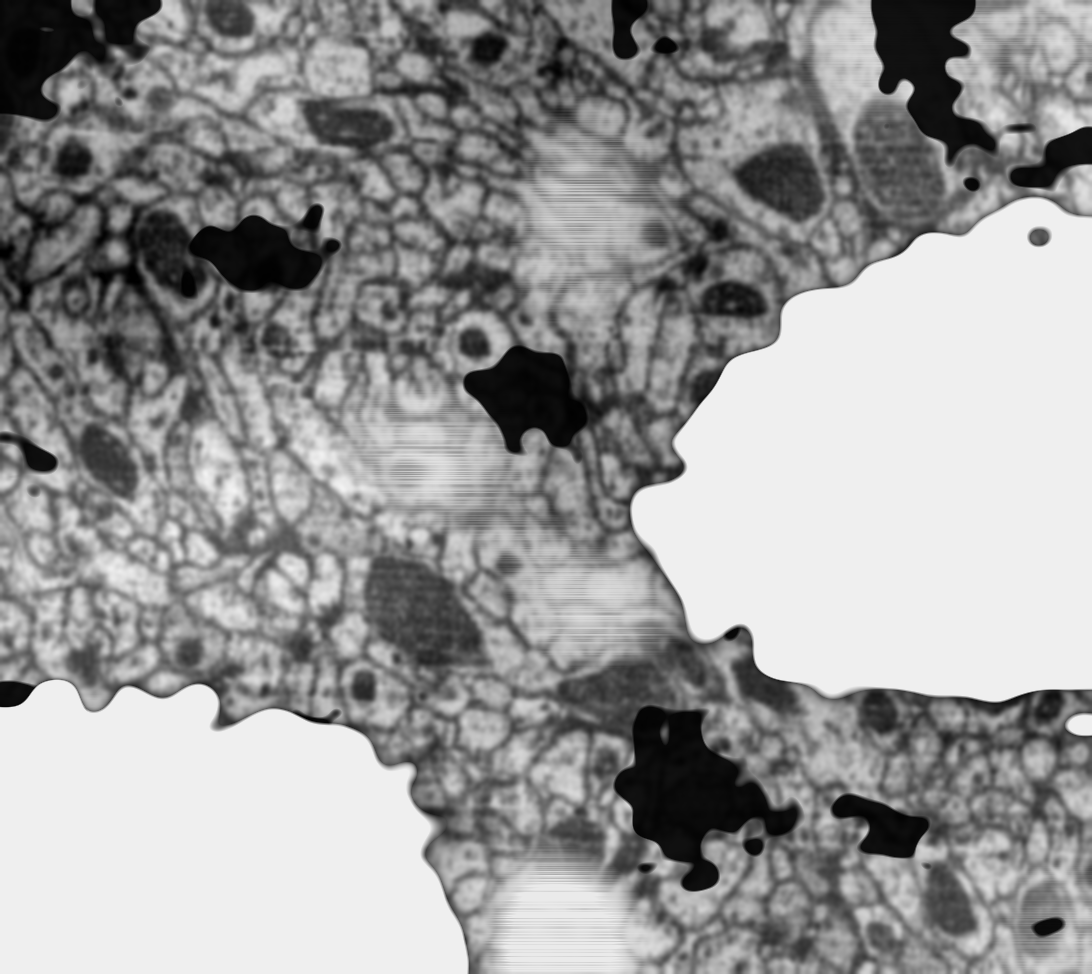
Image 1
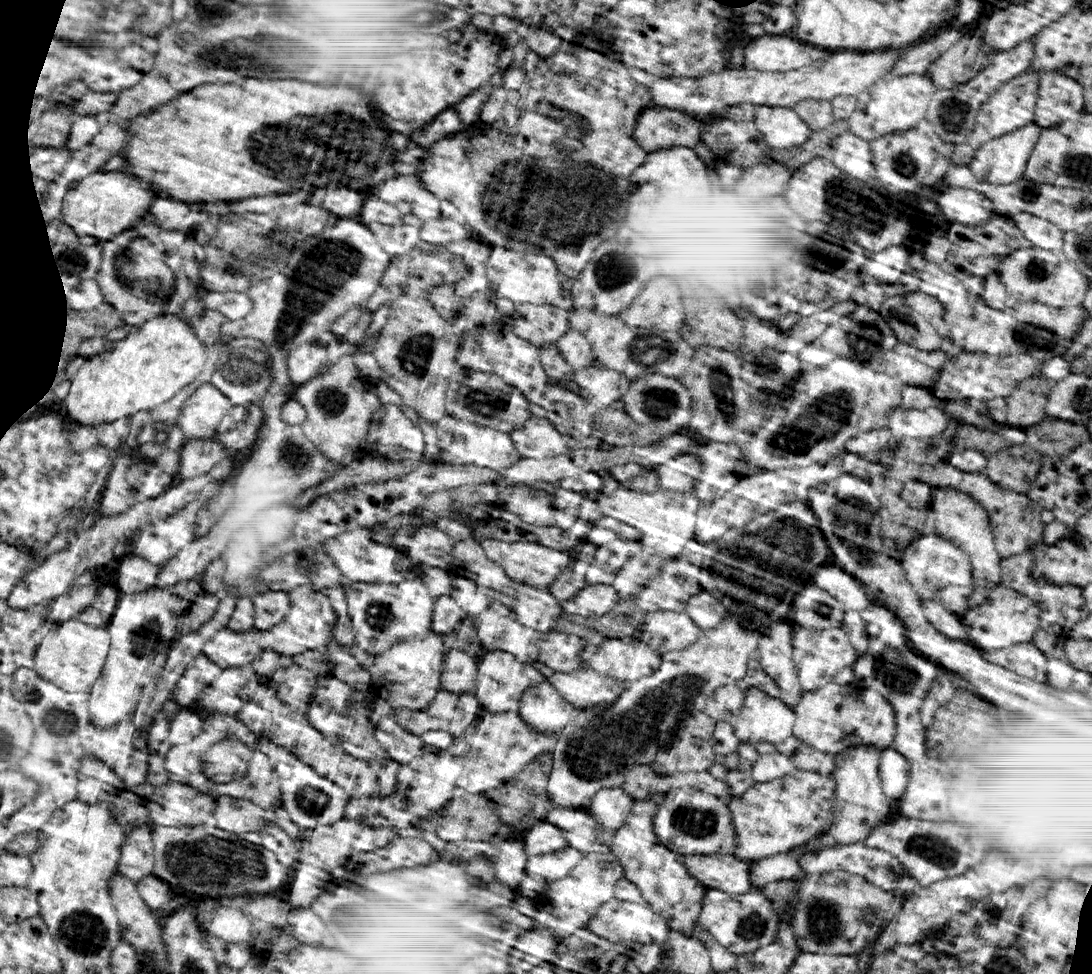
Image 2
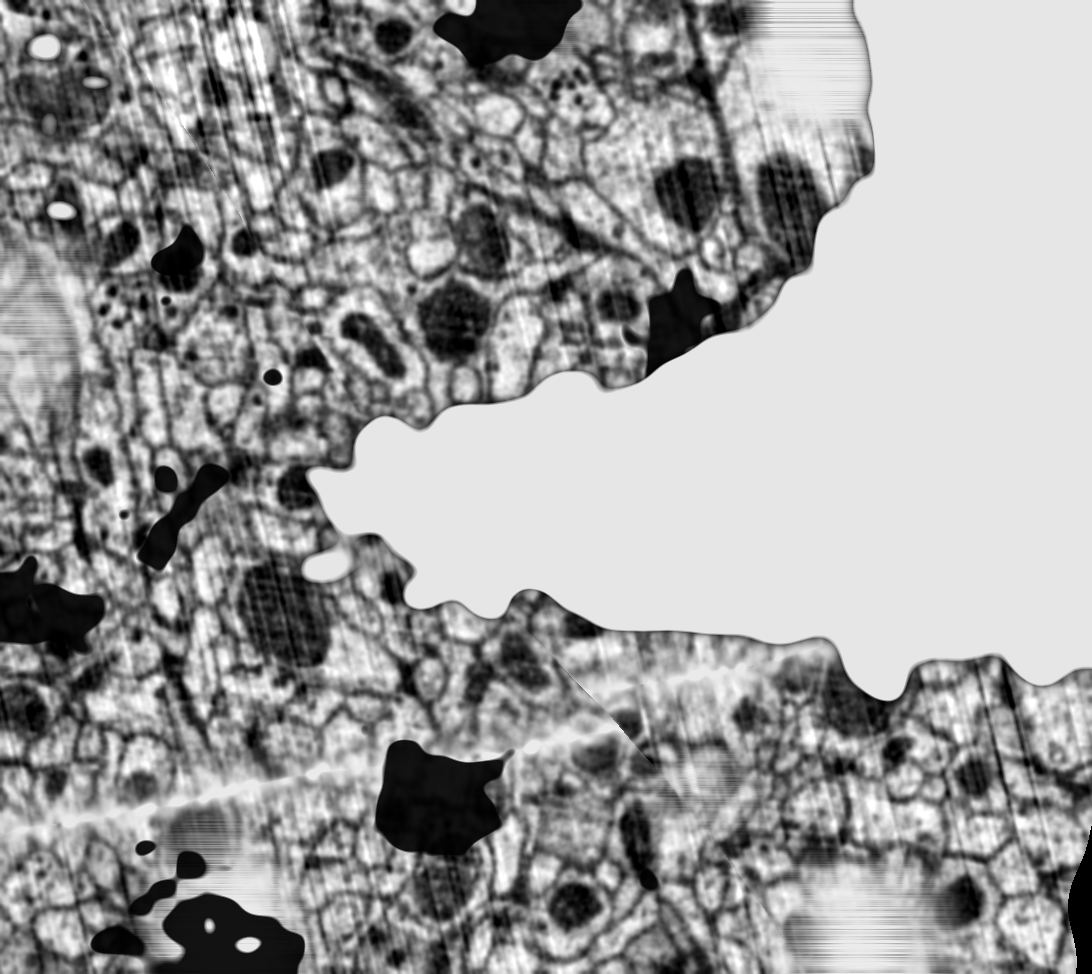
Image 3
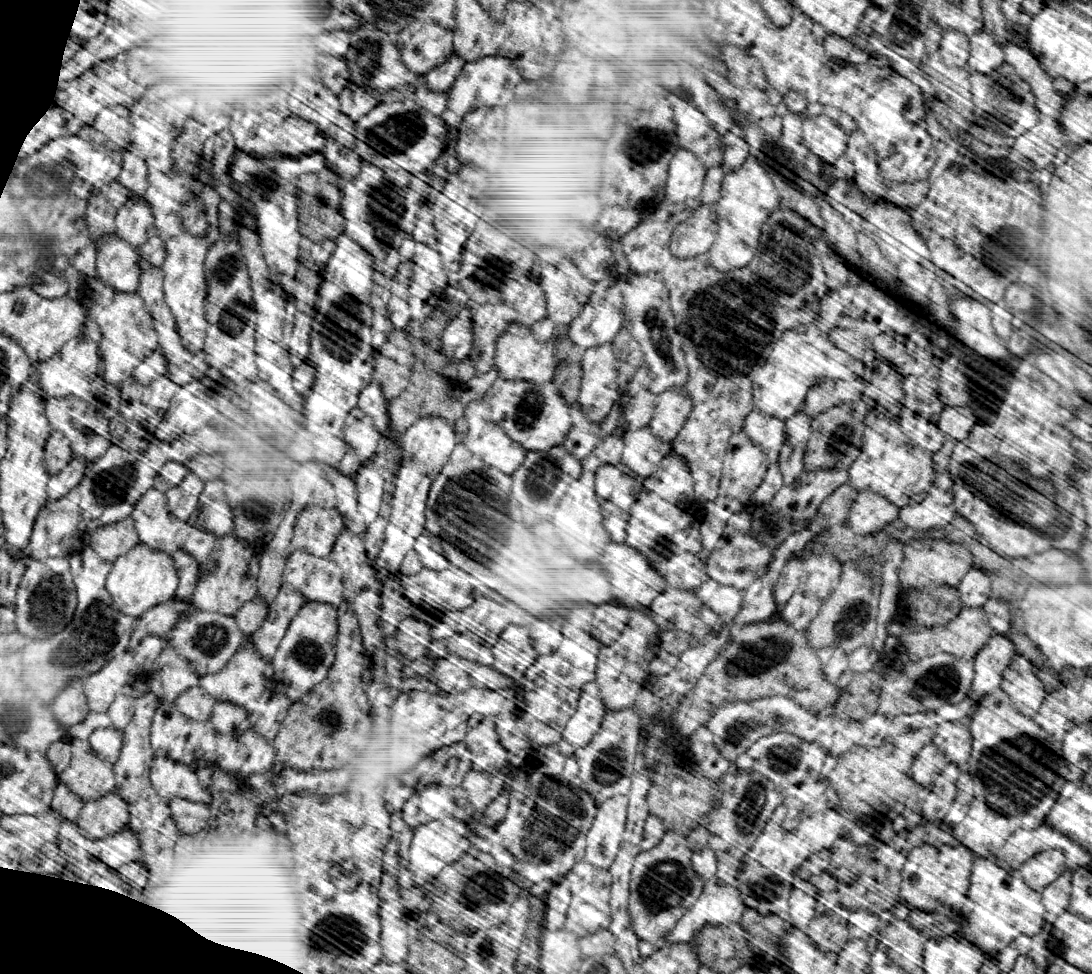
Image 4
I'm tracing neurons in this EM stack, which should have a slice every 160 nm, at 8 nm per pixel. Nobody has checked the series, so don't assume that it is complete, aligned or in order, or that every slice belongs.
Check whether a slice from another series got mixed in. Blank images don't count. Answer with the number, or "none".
none

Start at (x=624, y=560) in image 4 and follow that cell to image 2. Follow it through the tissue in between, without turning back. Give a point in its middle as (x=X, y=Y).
(x=665, y=521)

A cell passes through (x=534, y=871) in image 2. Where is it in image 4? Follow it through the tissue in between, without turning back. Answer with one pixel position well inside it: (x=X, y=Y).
(x=371, y=486)

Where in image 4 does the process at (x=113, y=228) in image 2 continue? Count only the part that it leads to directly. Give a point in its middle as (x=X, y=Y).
(x=1067, y=44)

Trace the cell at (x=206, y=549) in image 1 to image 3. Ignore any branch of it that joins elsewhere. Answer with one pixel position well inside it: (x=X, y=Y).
(x=128, y=588)

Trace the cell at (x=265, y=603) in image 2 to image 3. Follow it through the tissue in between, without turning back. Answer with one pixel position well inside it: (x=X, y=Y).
(x=287, y=208)

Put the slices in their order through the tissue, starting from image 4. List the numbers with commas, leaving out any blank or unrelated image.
4, 3, 1, 2

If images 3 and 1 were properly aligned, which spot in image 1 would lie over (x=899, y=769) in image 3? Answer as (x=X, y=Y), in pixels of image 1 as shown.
(x=1037, y=740)

